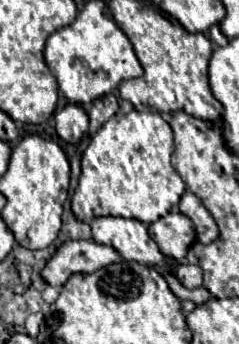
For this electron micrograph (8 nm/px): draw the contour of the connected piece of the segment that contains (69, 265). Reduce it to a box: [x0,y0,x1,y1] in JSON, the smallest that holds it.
[42,241,120,287]

